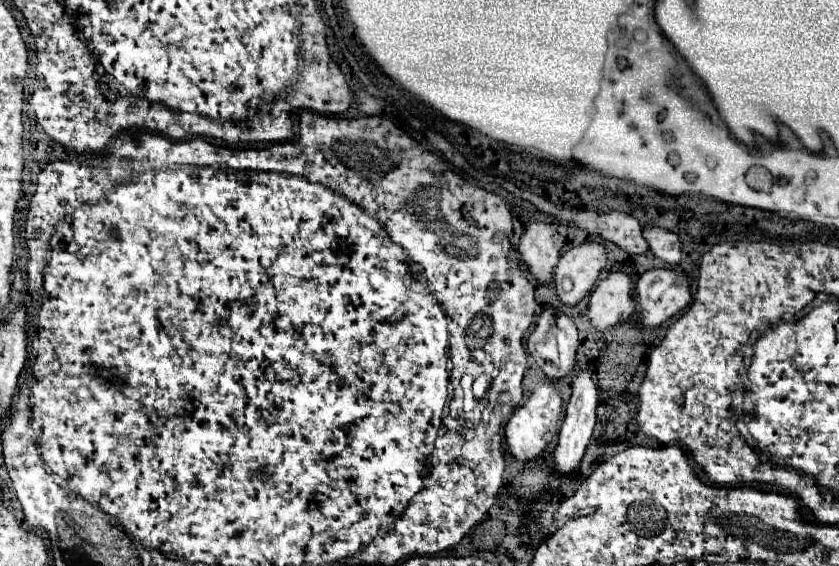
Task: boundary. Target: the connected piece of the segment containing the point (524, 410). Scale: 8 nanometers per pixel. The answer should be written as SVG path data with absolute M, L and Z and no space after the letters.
M541 384L537 386L527 402L523 406L519 406L511 420L505 424L505 440L507 440L507 448L509 452L519 458L521 462L529 462L541 456L541 452L549 446L549 442L553 440L553 436L559 430L559 420L561 420L561 394L557 390L557 384Z

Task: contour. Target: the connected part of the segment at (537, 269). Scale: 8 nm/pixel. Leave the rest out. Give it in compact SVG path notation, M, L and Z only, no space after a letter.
M531 220L519 240L519 260L537 278L537 282L547 284L553 276L553 268L557 266L563 246L565 238L557 232L555 224Z

